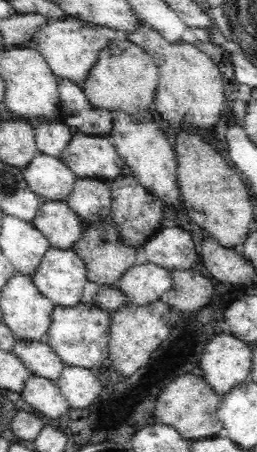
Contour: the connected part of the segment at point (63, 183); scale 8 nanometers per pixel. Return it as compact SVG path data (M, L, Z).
M38 152L22 168L22 172L31 191L42 201L66 202L69 192L72 192L72 186L77 180L75 174L60 157L48 156L47 153L42 152Z

